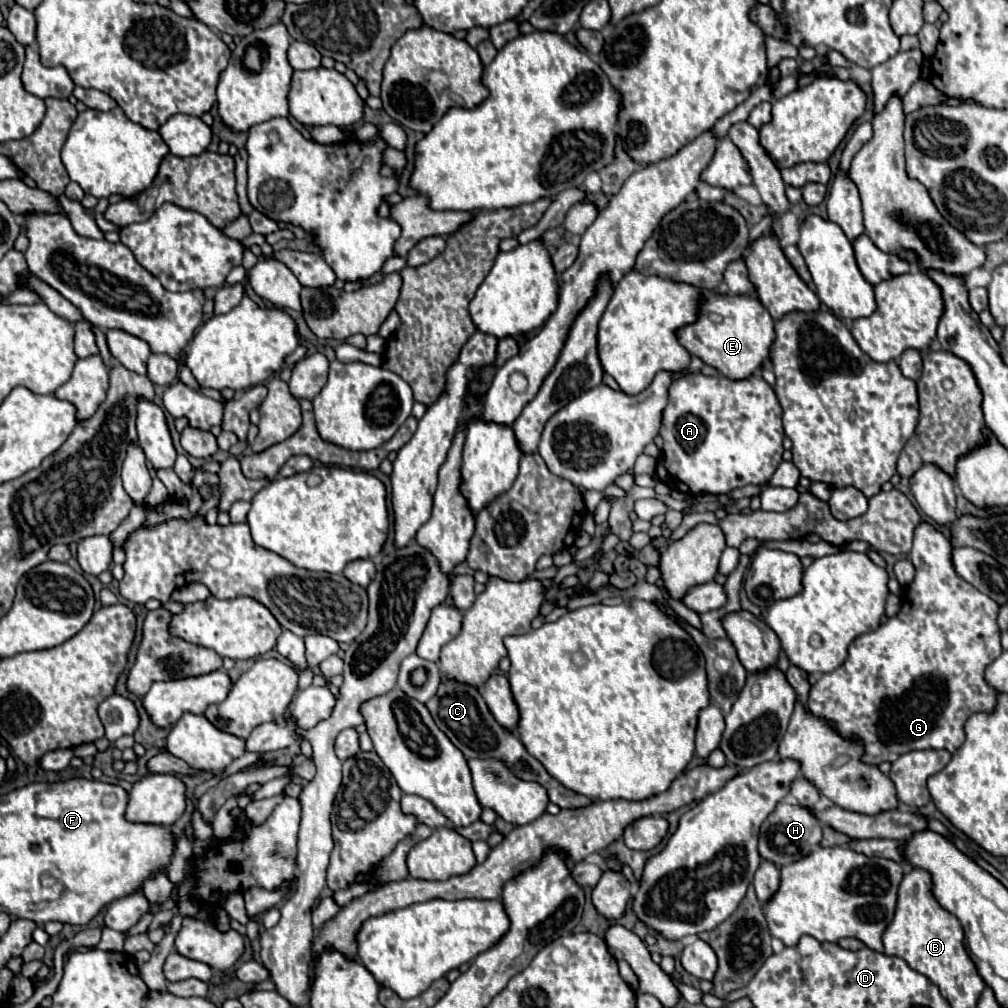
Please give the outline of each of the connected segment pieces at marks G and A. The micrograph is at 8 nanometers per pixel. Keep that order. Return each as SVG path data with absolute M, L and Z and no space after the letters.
M920 521L916 527L914 527L914 545L912 545L912 551L910 551L910 561L914 563L916 567L916 577L914 581L906 587L906 593L904 593L904 599L902 599L902 607L900 607L900 613L890 617L884 625L880 625L876 631L870 631L870 633L862 633L858 635L852 645L848 647L848 659L834 671L830 673L824 673L812 687L810 687L810 693L808 693L808 709L814 713L814 715L820 715L824 719L828 719L842 735L850 737L850 735L856 735L864 741L864 747L866 747L866 753L864 753L864 761L868 763L882 763L882 761L896 761L896 757L900 757L900 753L908 753L912 749L946 749L950 753L954 753L962 743L964 743L964 723L970 715L974 713L992 713L994 707L996 707L996 697L998 697L998 691L994 687L988 685L988 681L984 679L984 671L986 667L996 659L1000 657L1002 653L1002 645L1000 645L1000 629L998 629L998 623L996 623L996 617L998 617L998 611L1000 607L984 593L980 593L978 589L974 589L972 585L968 585L954 569L952 565L952 545L948 541L948 537L938 531L932 523L928 521Z
M702 373L680 377L670 387L670 401L664 411L660 435L664 439L664 457L658 463L656 475L668 487L686 495L720 495L744 485L766 483L782 463L784 453L782 407L774 389L762 379L760 373L754 373L740 381L732 381L728 377L708 377Z

